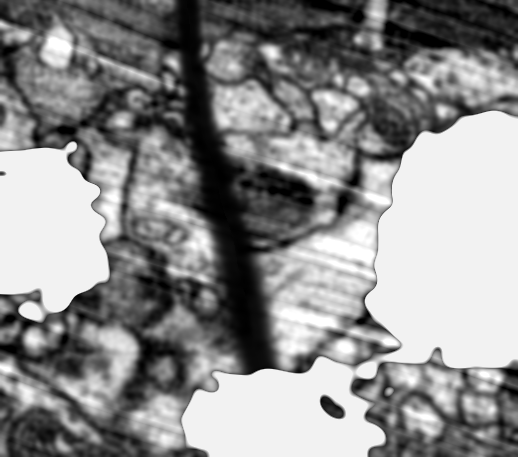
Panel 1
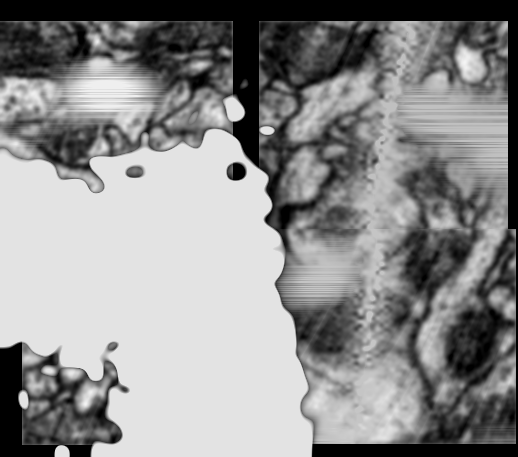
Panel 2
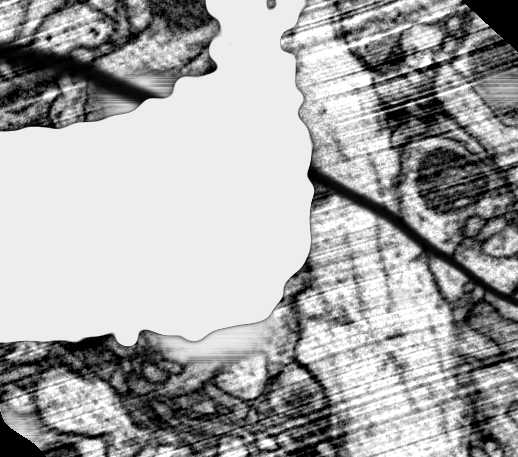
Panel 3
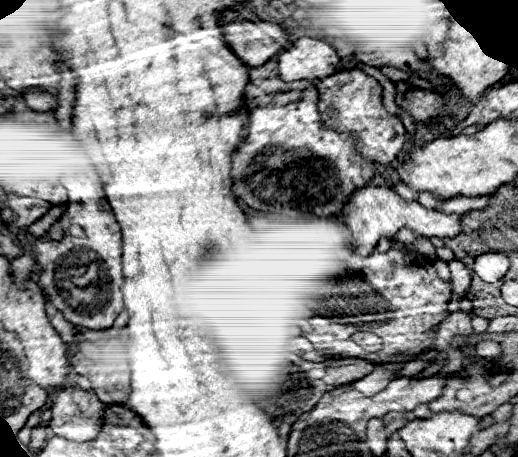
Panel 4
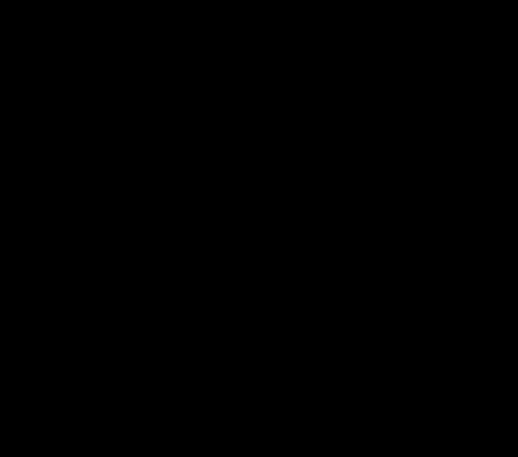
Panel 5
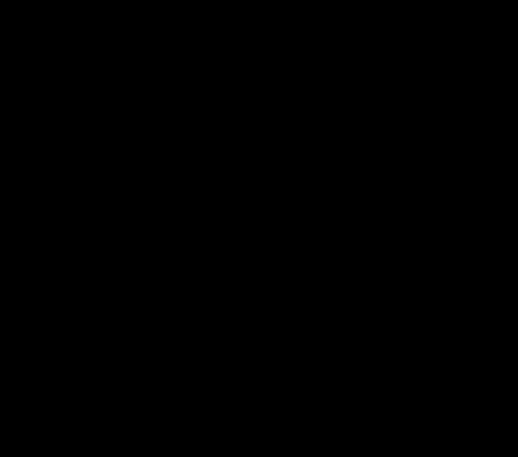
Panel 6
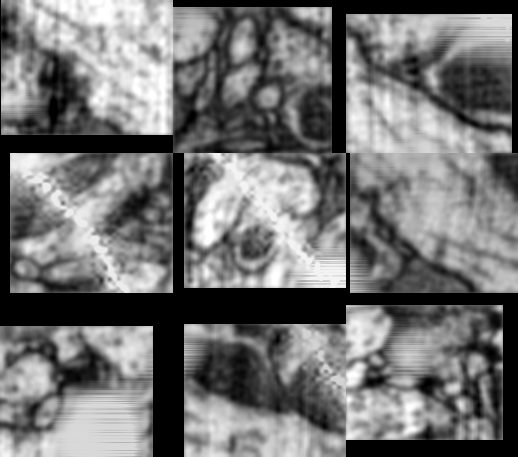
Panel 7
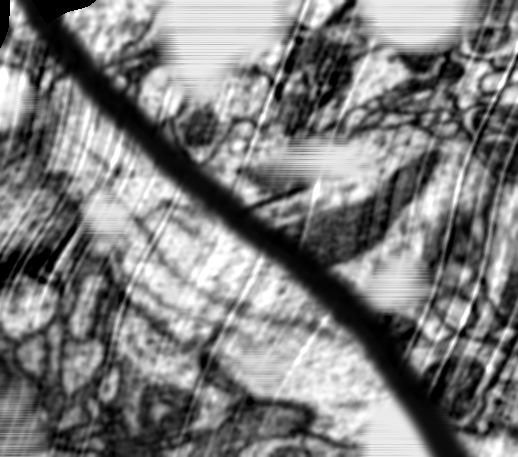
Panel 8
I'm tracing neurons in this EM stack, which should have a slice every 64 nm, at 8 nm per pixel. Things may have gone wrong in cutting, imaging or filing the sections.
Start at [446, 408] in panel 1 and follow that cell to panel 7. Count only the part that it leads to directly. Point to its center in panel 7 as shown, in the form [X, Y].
[243, 46]

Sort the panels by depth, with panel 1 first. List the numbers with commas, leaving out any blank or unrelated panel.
1, 2, 3, 4, 7, 8

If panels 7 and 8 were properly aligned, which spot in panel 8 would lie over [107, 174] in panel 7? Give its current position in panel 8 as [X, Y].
[418, 193]

